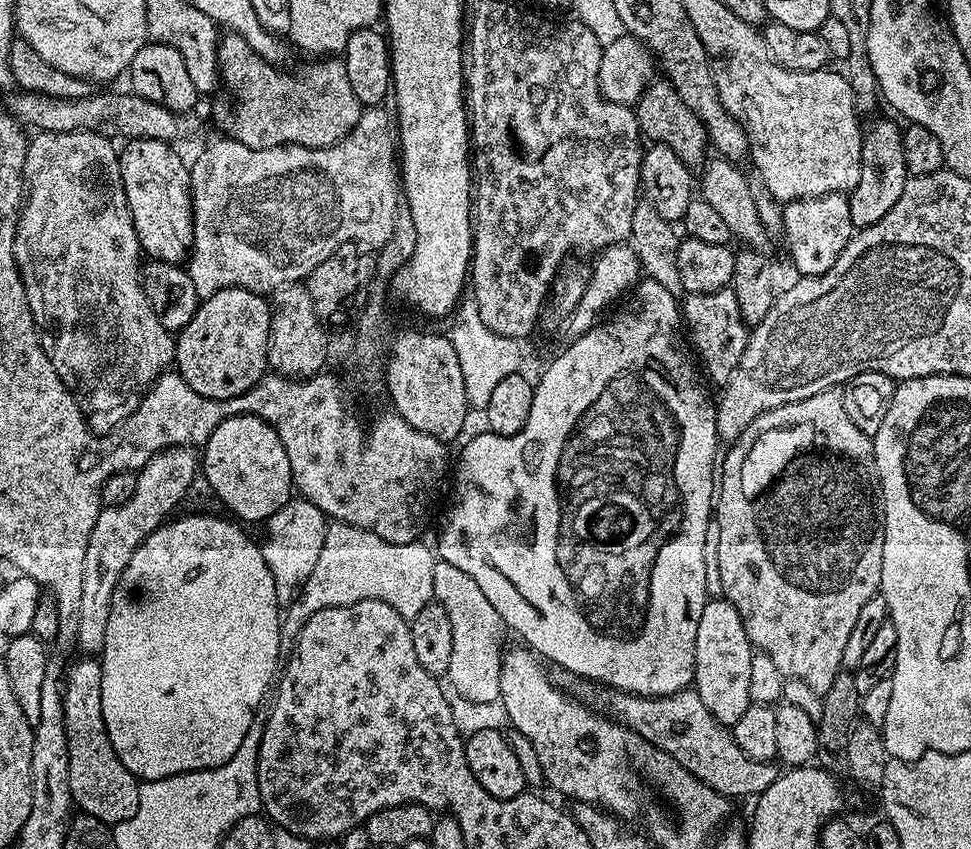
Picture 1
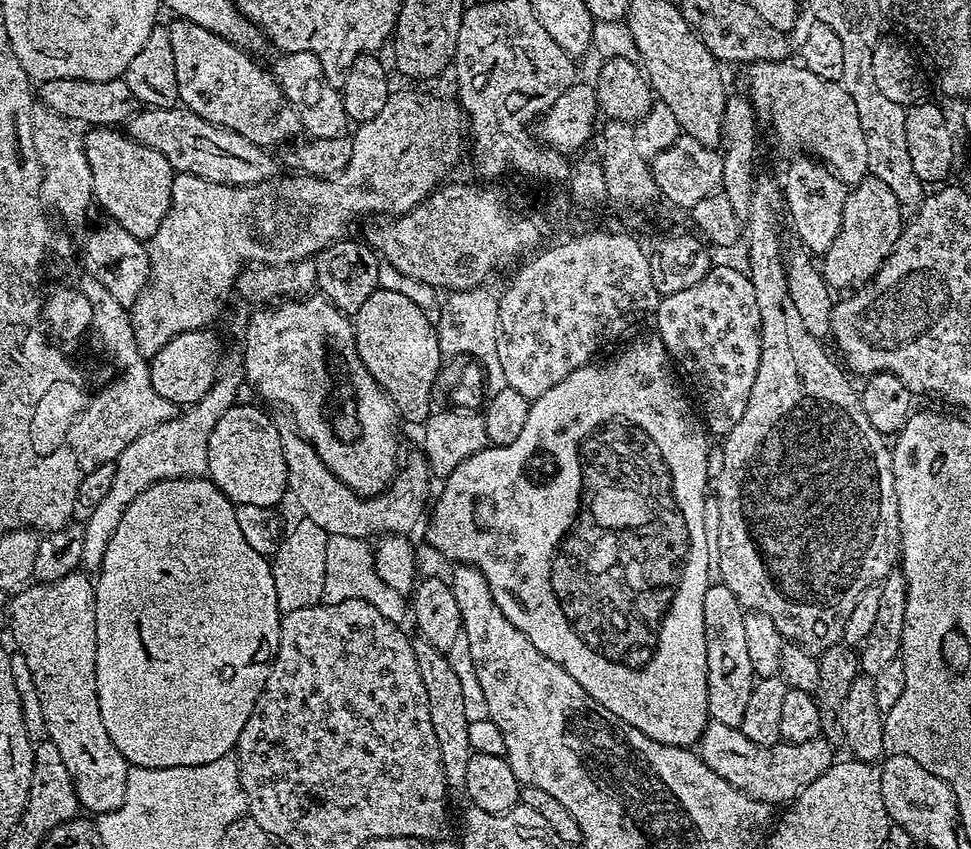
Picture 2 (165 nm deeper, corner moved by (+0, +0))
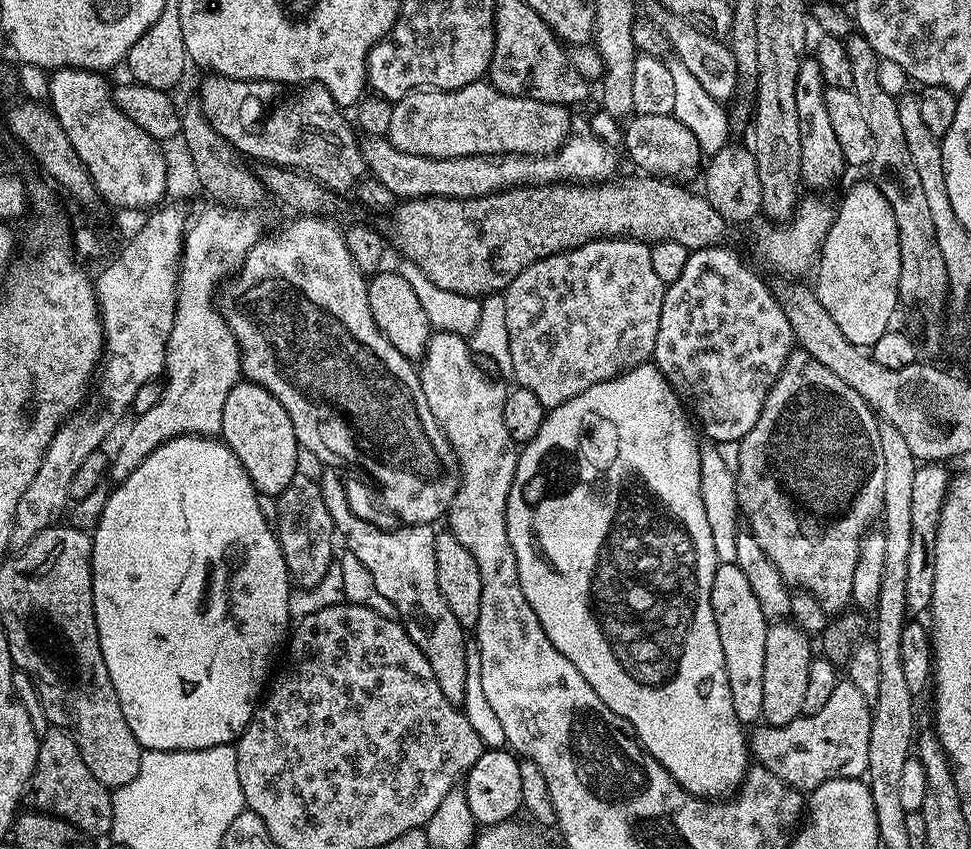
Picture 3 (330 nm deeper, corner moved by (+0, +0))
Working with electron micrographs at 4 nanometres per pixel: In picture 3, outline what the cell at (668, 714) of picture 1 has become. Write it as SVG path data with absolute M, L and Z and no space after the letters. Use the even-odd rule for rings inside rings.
M846 678L837 679L834 694L830 694L826 706L822 706L818 714L813 716L801 714L797 720L784 728L757 727L755 729L757 732L751 733L750 736L751 759L759 767L770 770L770 774L782 778L782 782L801 790L813 790L830 779L861 779L868 770L871 716L870 702L858 690L858 686L854 686Z

